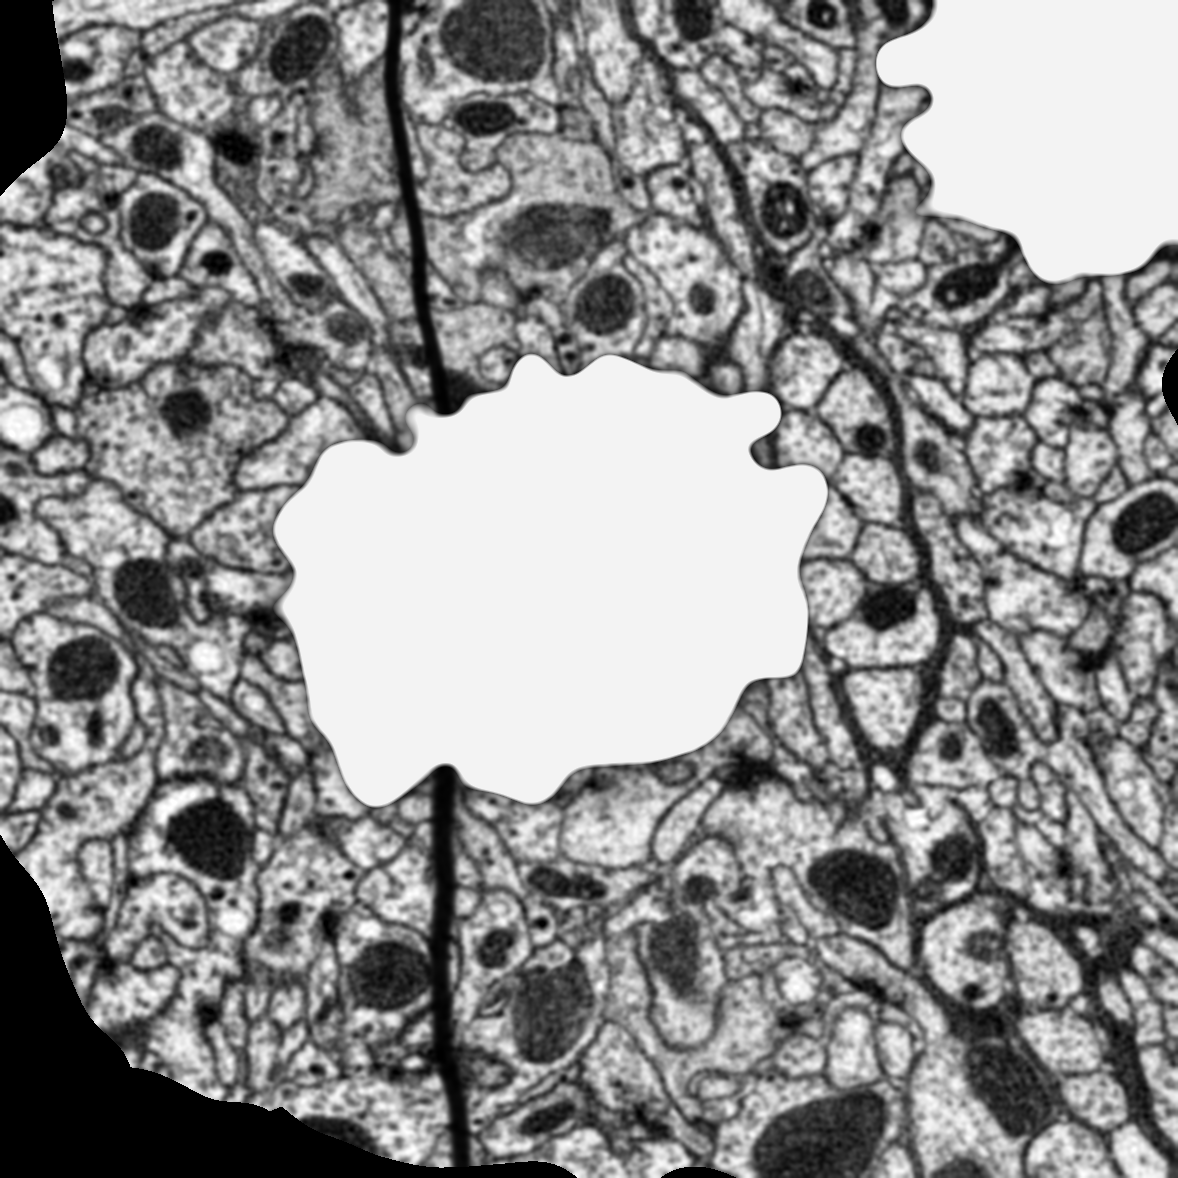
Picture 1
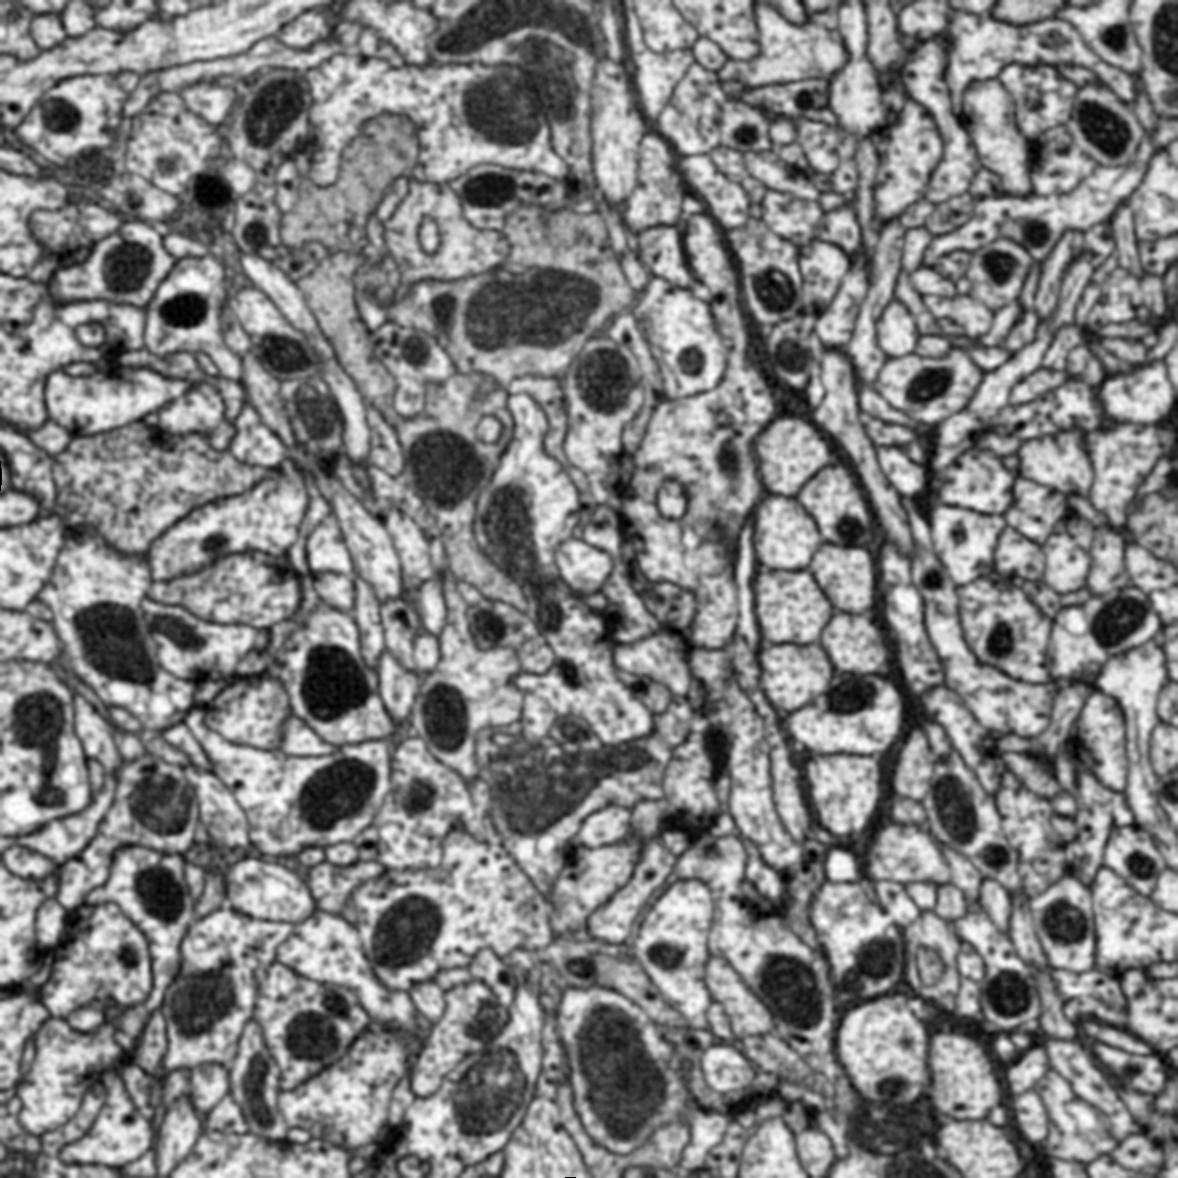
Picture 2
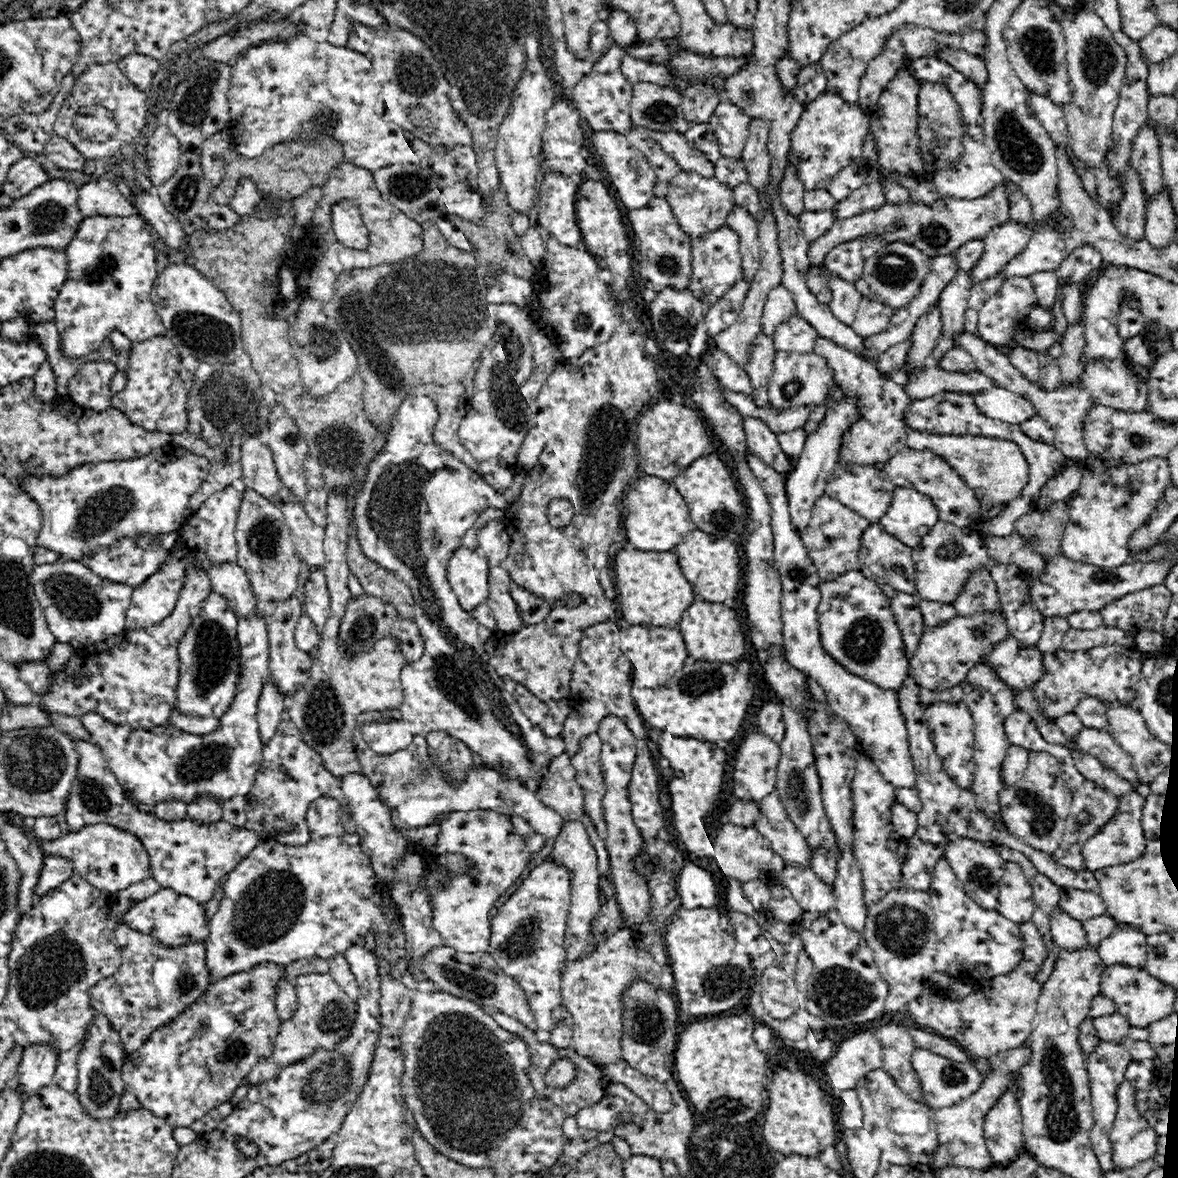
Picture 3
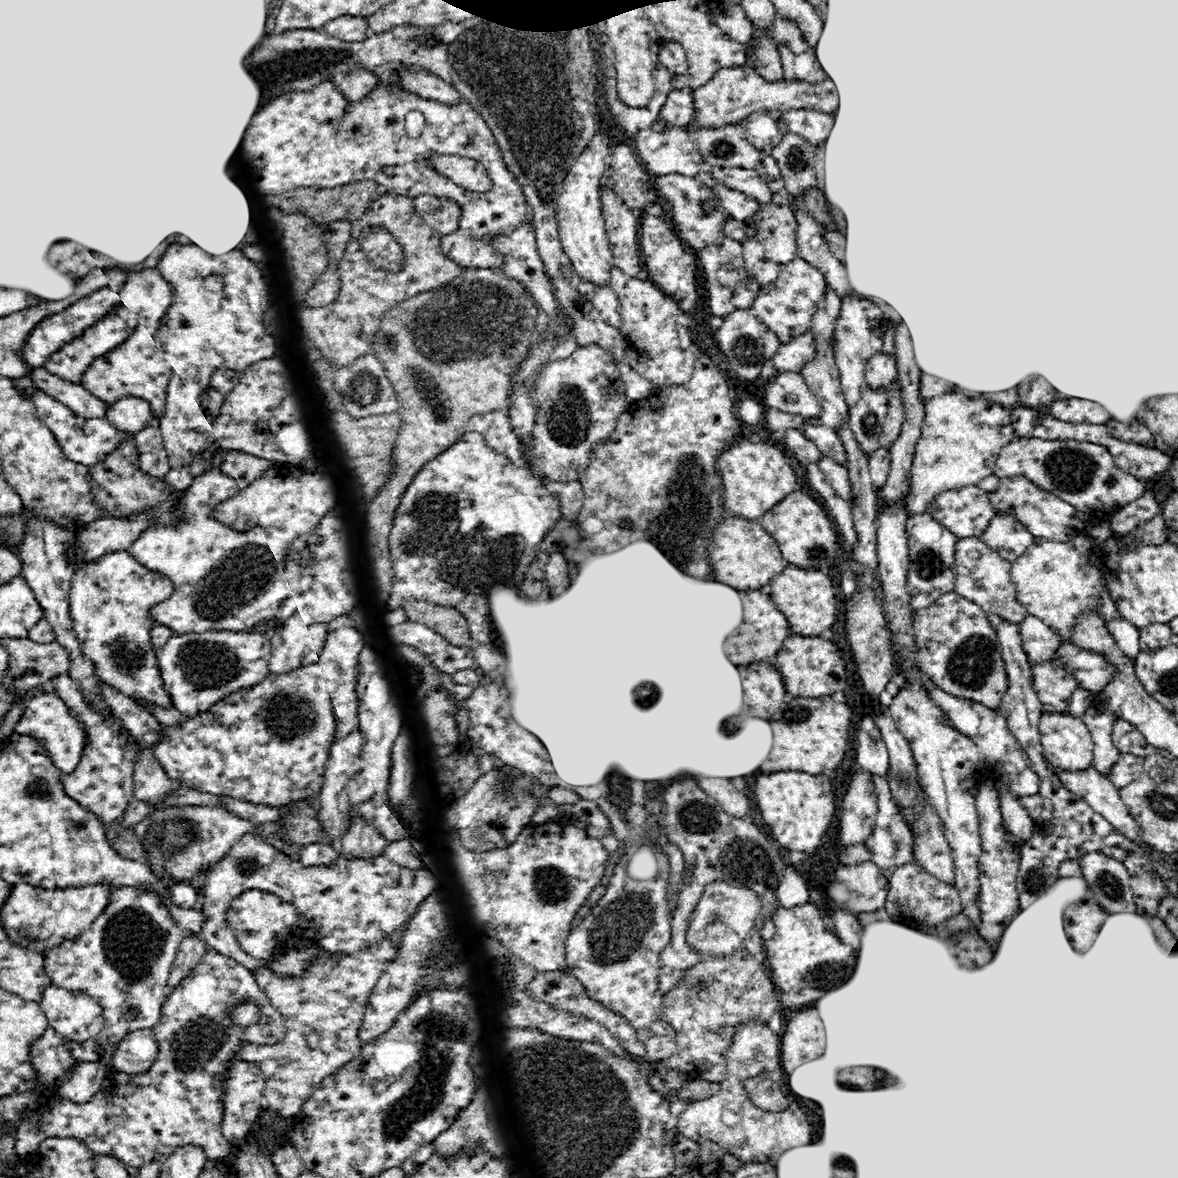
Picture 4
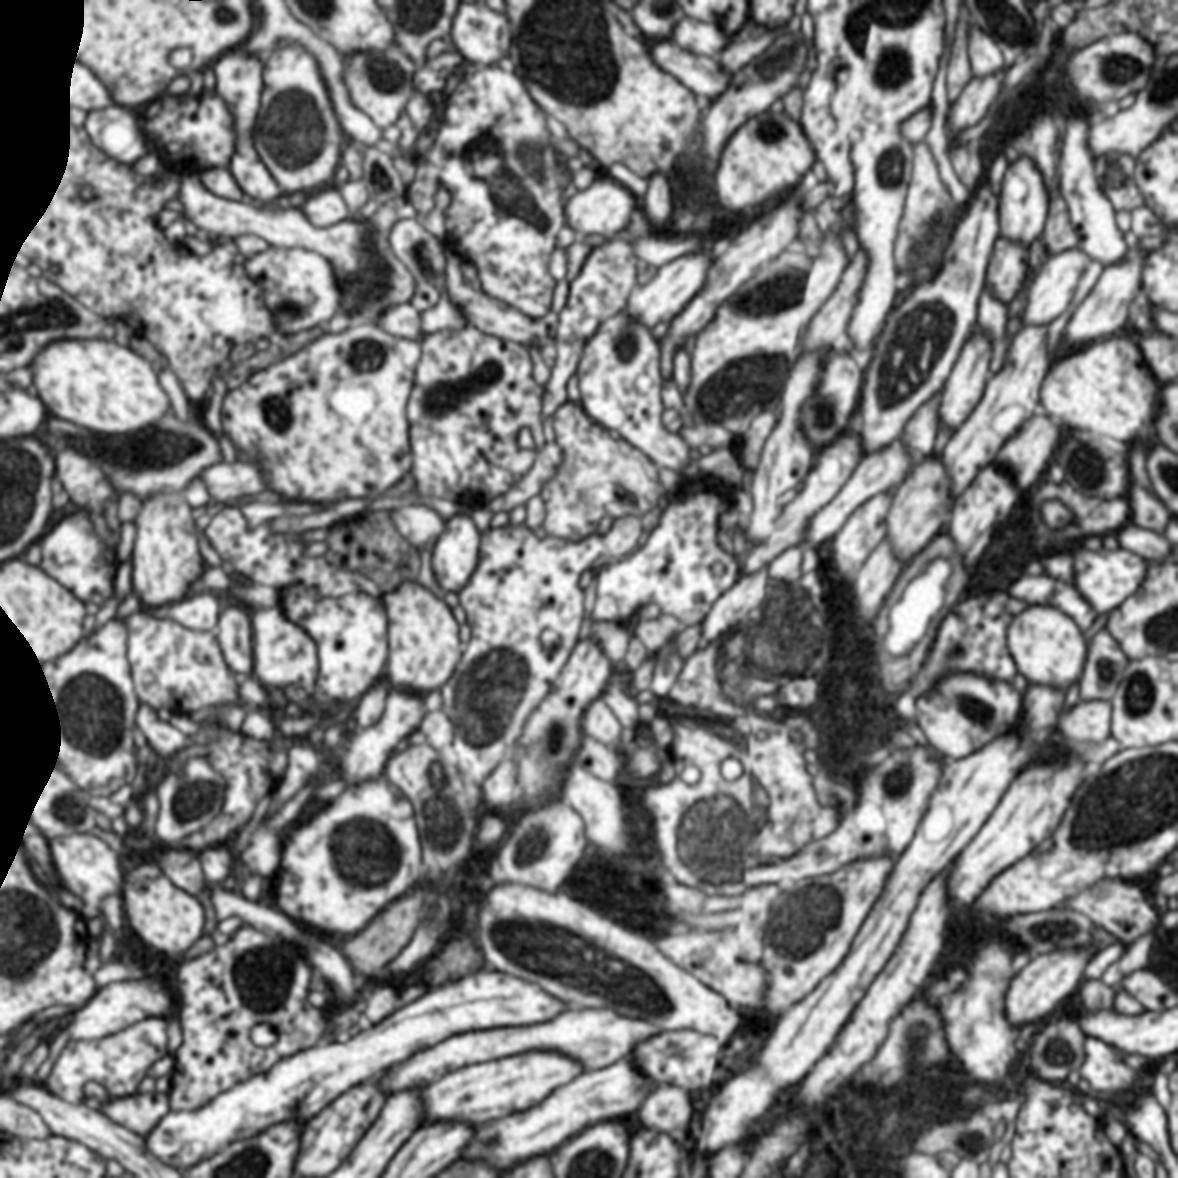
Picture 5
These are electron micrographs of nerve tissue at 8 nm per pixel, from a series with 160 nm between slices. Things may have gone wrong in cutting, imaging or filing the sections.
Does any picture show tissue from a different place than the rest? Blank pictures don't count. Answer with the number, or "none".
5

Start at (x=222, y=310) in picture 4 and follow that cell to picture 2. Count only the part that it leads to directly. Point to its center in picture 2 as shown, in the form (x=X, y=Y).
(x=185, y=316)

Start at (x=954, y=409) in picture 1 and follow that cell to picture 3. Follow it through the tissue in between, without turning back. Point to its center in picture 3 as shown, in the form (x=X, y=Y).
(x=760, y=439)

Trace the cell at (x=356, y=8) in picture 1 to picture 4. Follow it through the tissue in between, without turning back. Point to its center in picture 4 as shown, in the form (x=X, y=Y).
(x=305, y=139)

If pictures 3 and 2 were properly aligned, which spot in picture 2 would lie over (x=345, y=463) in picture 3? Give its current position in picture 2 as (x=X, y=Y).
(x=444, y=480)

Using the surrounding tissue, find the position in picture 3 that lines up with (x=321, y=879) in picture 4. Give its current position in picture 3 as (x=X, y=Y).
(x=163, y=822)

